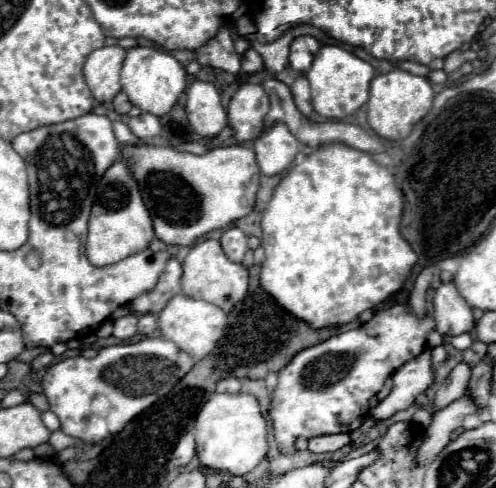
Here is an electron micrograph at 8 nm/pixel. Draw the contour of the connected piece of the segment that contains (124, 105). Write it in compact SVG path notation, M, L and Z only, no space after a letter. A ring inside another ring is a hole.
M124 92L116 94L116 98L114 98L112 104L114 104L114 110L116 110L118 114L128 114L130 108L132 108L132 104L130 104L130 100L128 100L128 96L126 96Z

